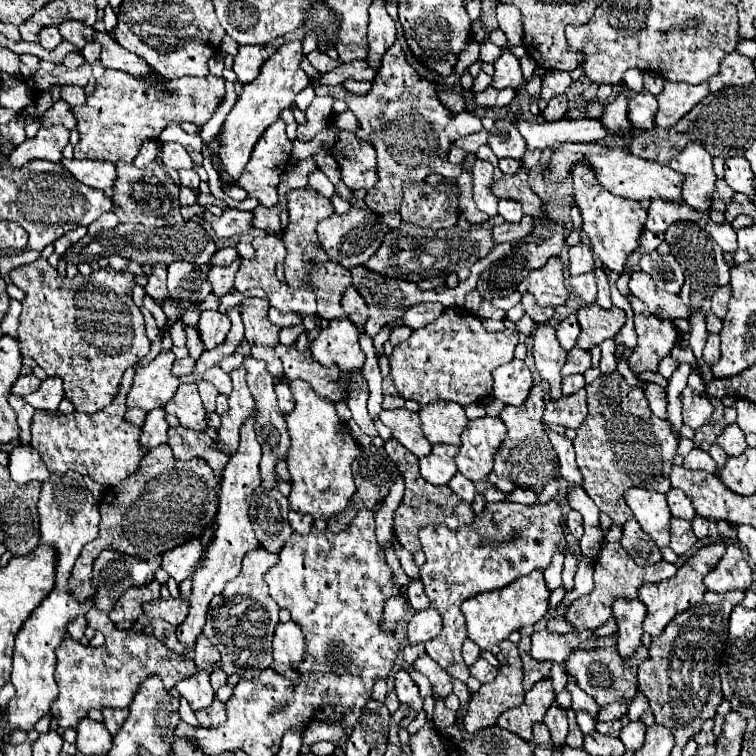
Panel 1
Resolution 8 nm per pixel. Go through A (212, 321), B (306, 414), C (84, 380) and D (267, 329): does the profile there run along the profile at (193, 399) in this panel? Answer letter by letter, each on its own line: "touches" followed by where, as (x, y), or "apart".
A: apart
B: apart
C: apart
D: apart

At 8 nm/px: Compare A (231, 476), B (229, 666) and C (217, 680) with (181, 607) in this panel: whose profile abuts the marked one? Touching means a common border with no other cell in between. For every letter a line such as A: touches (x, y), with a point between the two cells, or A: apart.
A: touches (186, 615)
B: apart
C: apart

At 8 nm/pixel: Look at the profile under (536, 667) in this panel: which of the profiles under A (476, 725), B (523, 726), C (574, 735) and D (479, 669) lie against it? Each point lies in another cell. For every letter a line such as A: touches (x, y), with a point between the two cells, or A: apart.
A: touches (523, 675)
B: touches (536, 682)
C: apart
D: apart

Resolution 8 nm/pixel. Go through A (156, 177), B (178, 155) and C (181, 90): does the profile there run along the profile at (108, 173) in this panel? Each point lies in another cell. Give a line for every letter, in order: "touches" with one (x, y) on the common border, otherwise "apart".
A: touches (116, 174)
B: apart
C: touches (95, 159)

